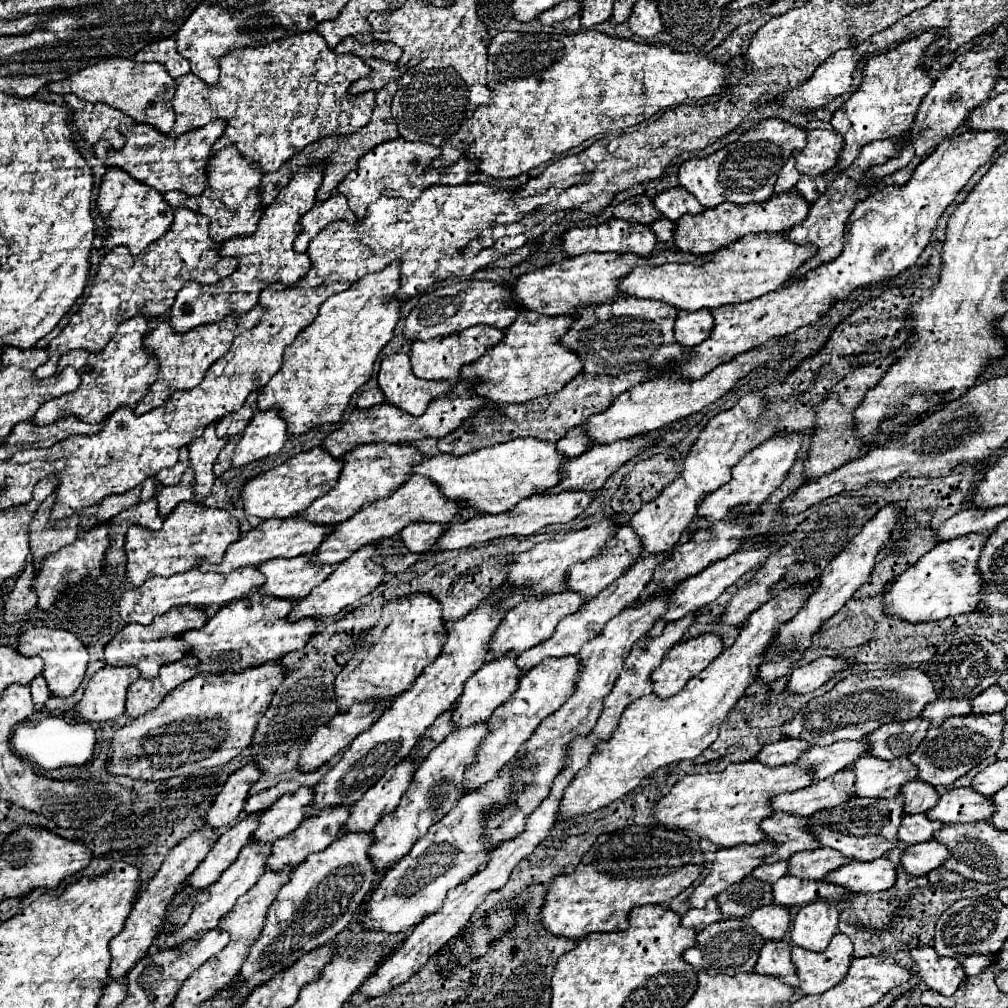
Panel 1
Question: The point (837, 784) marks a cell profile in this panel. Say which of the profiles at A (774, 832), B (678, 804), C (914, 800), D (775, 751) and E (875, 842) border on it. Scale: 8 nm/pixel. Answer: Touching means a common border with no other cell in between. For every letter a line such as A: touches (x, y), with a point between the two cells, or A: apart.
A: touches (792, 813)
B: touches (787, 791)
C: apart
D: apart
E: touches (831, 807)

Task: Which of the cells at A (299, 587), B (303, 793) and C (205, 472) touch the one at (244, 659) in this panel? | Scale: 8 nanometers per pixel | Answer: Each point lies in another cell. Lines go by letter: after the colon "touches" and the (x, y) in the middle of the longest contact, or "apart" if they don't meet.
A: touches (277, 596)
B: apart
C: apart

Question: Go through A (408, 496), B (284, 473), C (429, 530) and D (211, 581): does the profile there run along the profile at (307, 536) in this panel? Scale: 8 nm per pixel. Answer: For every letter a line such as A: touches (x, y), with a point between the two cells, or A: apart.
A: touches (323, 540)
B: touches (280, 518)
C: apart
D: touches (228, 572)

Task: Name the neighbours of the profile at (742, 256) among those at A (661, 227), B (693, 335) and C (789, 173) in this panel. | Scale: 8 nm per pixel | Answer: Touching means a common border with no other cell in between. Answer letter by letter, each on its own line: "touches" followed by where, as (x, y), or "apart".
A: apart
B: touches (694, 310)
C: apart

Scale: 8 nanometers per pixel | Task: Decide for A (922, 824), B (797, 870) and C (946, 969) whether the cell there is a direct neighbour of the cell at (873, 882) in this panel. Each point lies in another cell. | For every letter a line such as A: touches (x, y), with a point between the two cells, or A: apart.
A: apart
B: touches (837, 868)
C: apart

